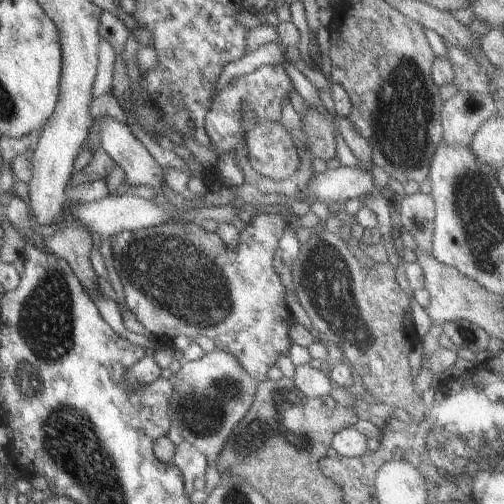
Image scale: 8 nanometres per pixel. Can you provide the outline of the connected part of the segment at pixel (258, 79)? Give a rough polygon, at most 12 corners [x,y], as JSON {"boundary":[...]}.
{"boundary":[[262,65],[217,88],[203,130],[216,153],[240,144],[238,106],[279,121],[292,88],[283,65]]}

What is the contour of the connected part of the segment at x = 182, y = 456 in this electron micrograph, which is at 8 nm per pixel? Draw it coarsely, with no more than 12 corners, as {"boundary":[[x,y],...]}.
{"boundary":[[183,440],[175,446],[171,463],[181,472],[183,490],[194,491],[193,480],[208,466],[203,454]]}

